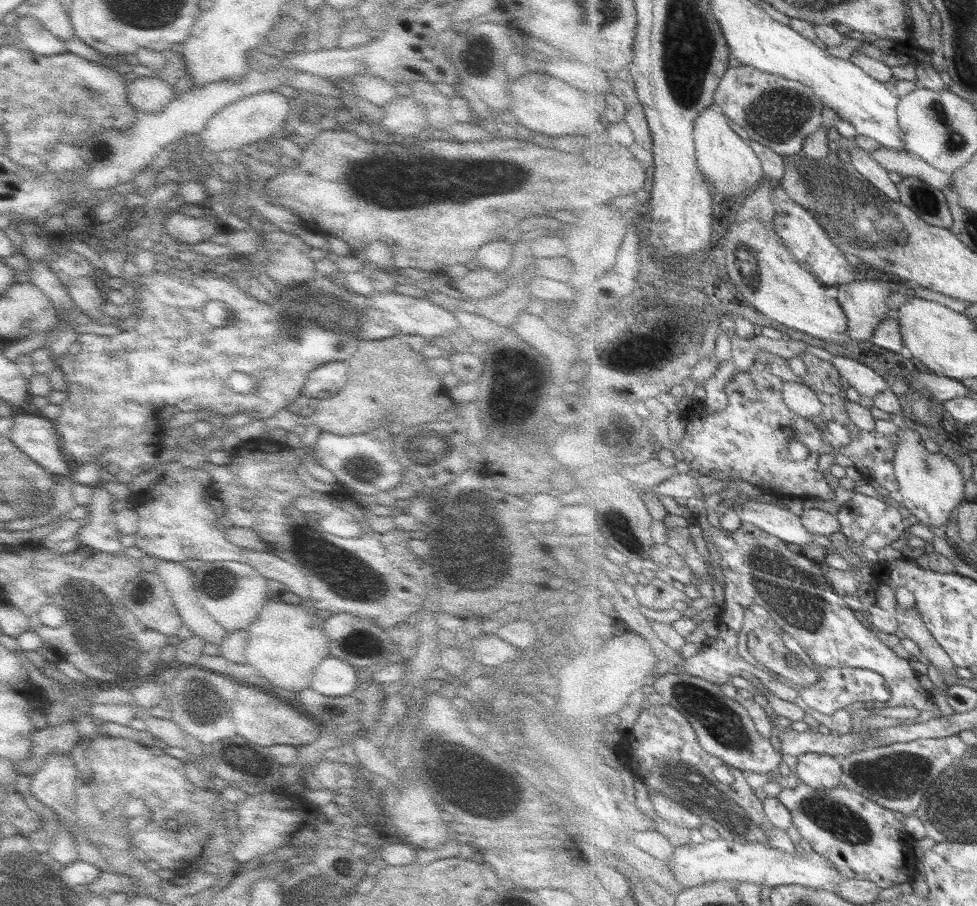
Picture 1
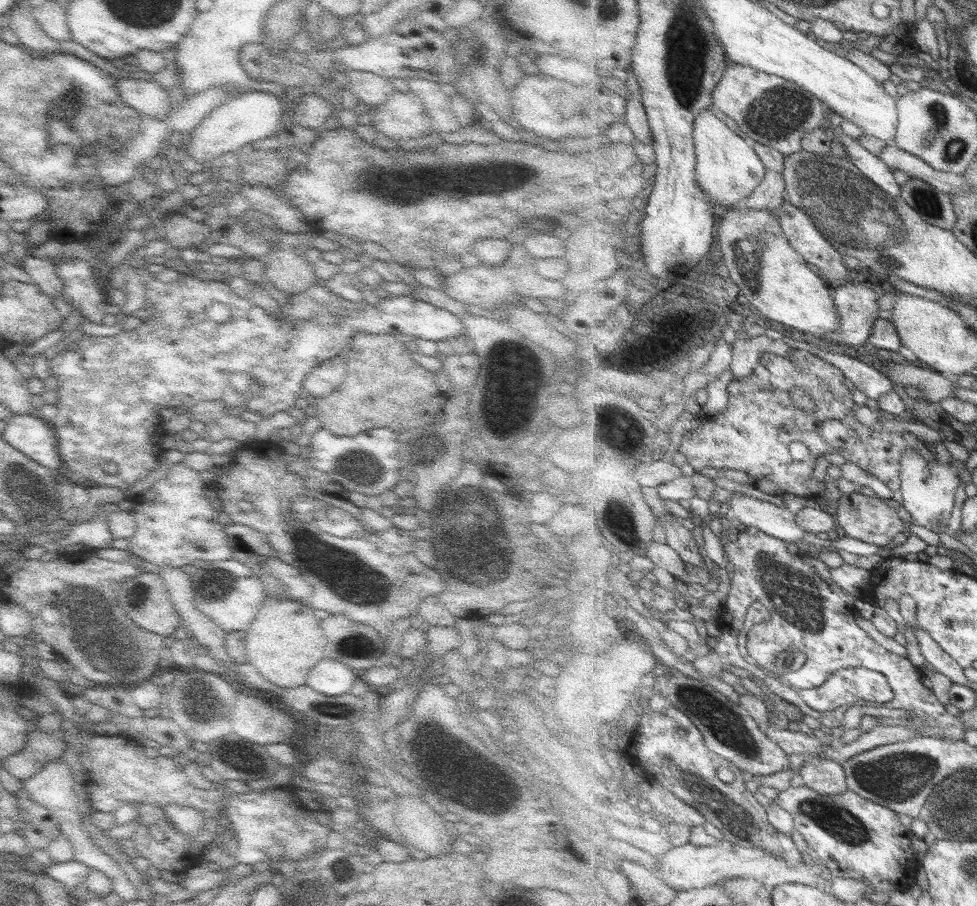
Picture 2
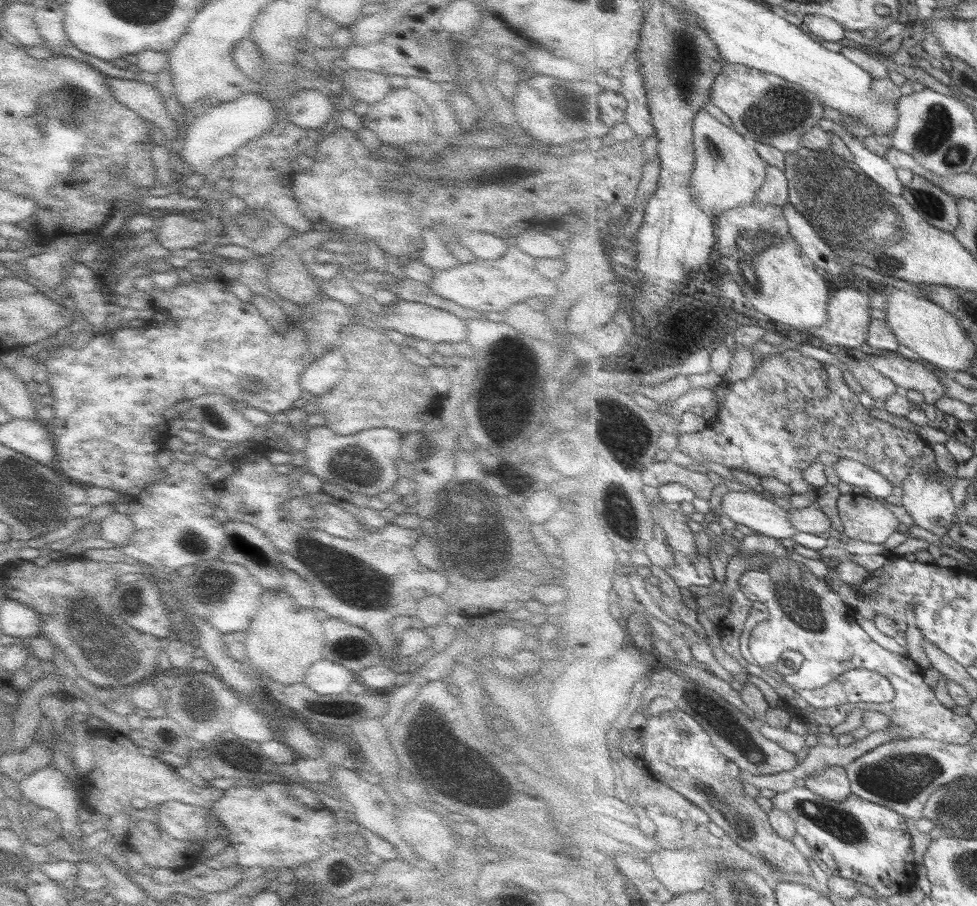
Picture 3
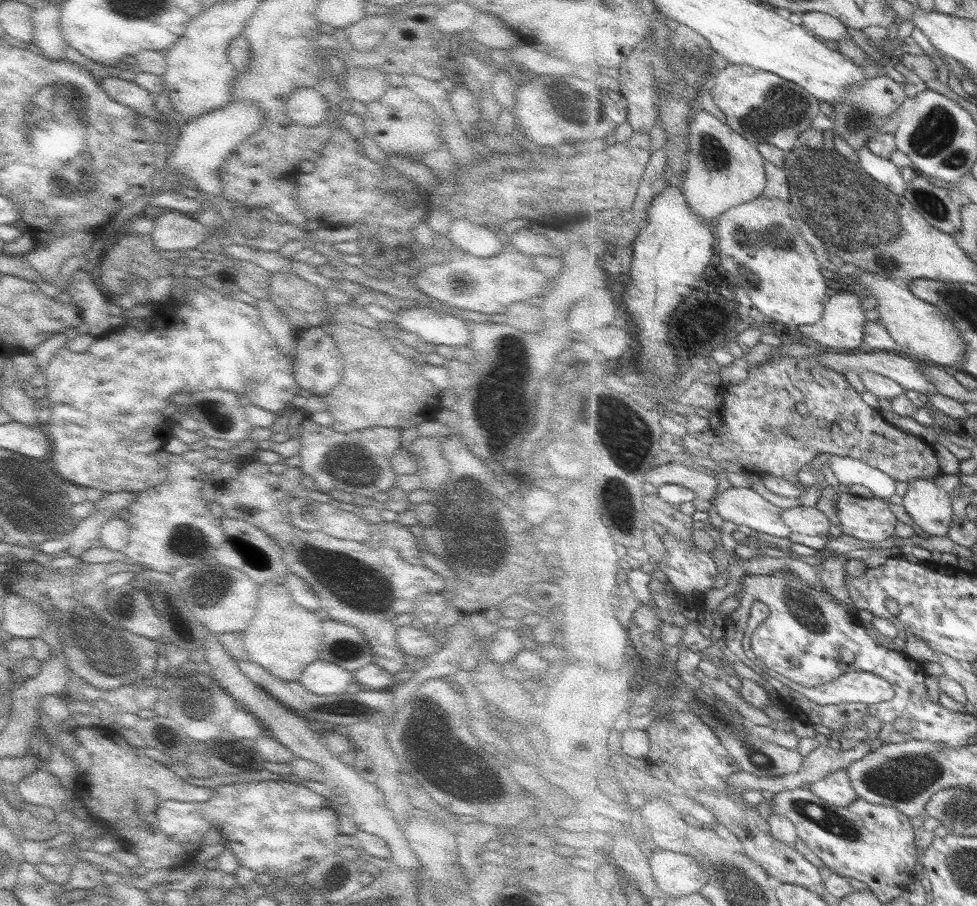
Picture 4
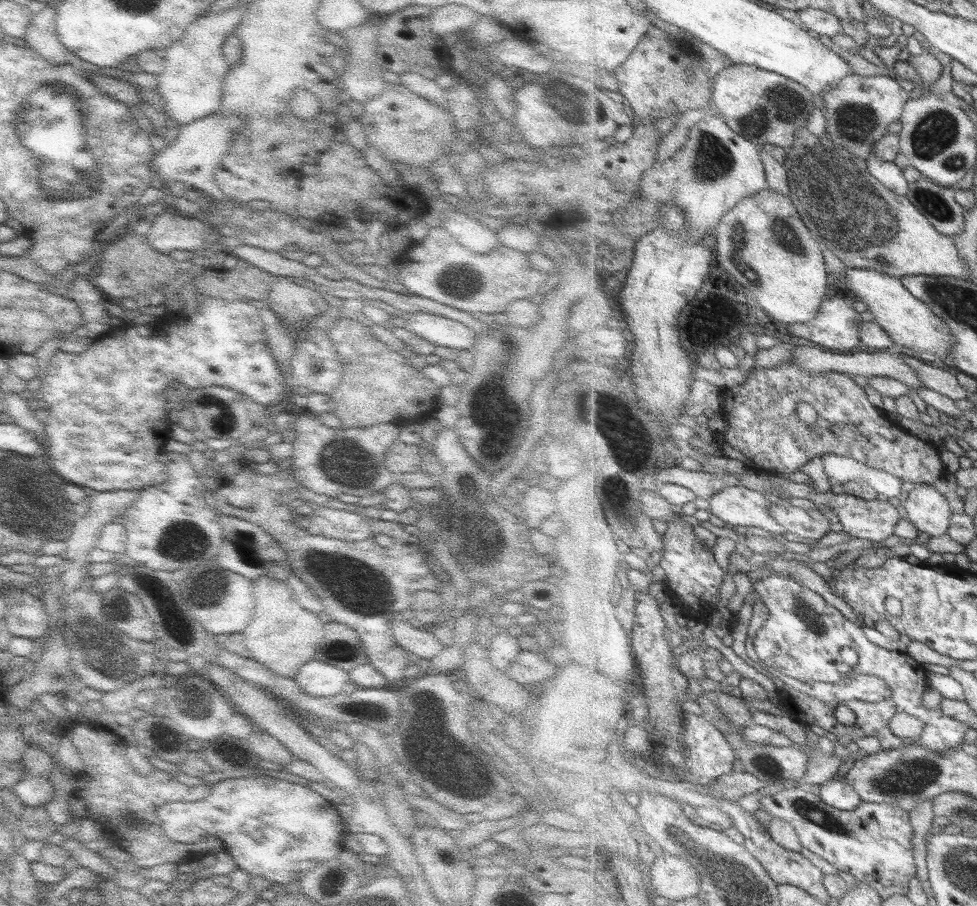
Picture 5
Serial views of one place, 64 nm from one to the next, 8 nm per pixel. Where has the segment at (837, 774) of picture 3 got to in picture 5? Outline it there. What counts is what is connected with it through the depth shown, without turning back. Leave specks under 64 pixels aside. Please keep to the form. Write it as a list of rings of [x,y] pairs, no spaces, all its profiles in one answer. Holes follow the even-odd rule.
[[[847,778],[831,779],[815,789],[822,801],[839,810],[855,810],[863,804],[860,794],[849,786]]]

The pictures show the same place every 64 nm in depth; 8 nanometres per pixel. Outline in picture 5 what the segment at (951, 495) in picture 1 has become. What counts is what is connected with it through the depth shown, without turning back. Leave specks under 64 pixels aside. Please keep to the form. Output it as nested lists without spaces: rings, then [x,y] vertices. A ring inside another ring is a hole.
[[[915,484],[909,486],[909,495],[903,503],[906,509],[906,518],[917,530],[927,533],[930,537],[941,536],[948,532],[951,524],[951,508],[947,503],[947,498],[935,490],[931,484]]]

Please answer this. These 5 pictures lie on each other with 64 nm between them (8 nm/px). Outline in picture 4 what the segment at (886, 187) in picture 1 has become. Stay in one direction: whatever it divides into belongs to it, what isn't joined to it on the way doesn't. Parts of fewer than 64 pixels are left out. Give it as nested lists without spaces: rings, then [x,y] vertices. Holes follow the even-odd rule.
[[[868,147],[857,151],[857,156],[858,161],[861,162],[861,168],[877,183],[887,187],[895,195],[905,195],[908,184],[905,184],[900,168],[893,164],[890,159],[876,156]]]

